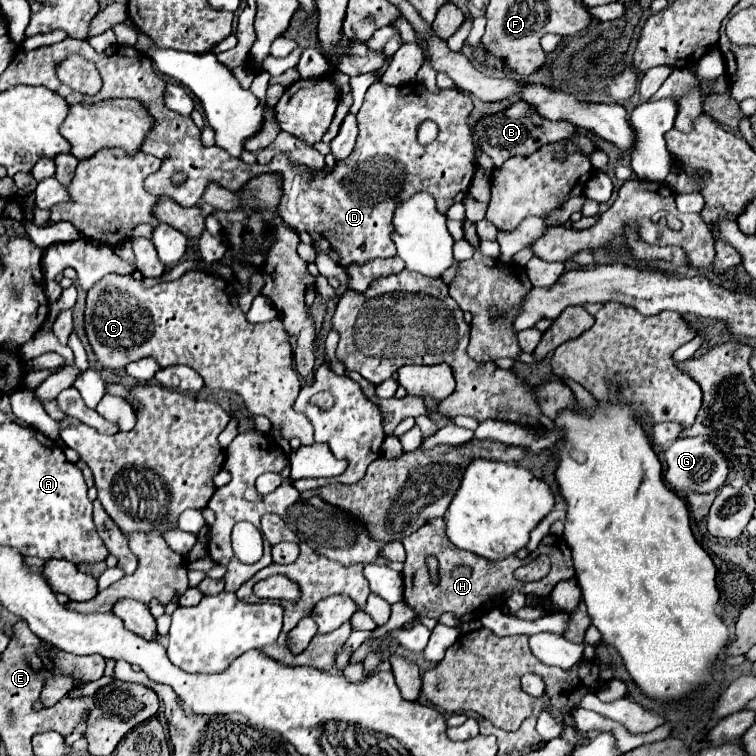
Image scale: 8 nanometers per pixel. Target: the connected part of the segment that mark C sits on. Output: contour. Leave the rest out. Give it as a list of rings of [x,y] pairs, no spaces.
[[[188,270],[178,280],[158,282],[156,286],[146,288],[134,276],[108,274],[88,290],[84,320],[86,336],[102,366],[124,368],[132,360],[146,356],[152,356],[158,364],[190,366],[202,376],[206,388],[236,392],[244,398],[252,416],[264,414],[272,424],[282,426],[286,440],[300,438],[302,444],[314,444],[312,422],[294,410],[294,400],[300,392],[300,380],[292,366],[292,348],[284,324],[280,320],[248,324],[244,312],[238,306],[236,286],[232,282],[200,270]]]

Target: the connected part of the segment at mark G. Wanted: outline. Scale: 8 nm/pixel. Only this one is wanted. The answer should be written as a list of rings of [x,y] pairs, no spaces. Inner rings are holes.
[[[704,436],[678,438],[664,452],[664,458],[666,458],[666,482],[674,492],[678,492],[682,496],[686,492],[714,492],[714,490],[722,488],[722,484],[728,476],[728,466],[722,458],[722,454]]]

